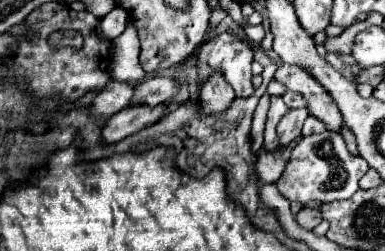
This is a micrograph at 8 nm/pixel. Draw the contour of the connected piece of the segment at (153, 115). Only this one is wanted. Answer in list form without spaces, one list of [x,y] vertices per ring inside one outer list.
[[[138,104],[138,106],[128,106],[124,110],[120,110],[118,114],[114,114],[108,124],[102,130],[102,136],[106,142],[118,142],[138,130],[142,130],[144,126],[150,126],[154,122],[158,122],[164,114],[168,114],[168,106],[166,104],[158,104],[154,108]]]

